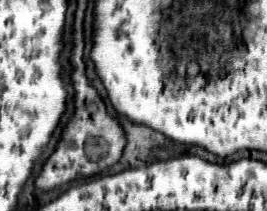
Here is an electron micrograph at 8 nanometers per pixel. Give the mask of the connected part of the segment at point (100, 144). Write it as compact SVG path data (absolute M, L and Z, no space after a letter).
M78 35L76 37L74 57L72 57L72 63L74 63L72 81L74 81L74 87L78 89L76 99L74 99L76 113L74 113L72 121L68 123L56 151L50 155L50 159L46 161L42 173L36 179L36 185L42 191L50 191L50 189L62 187L66 183L98 175L100 171L104 171L104 169L112 167L114 163L118 163L118 159L122 157L122 151L126 147L126 133L124 133L122 125L114 117L108 115L102 97L90 85L90 81L86 77L86 65L82 61L82 57L84 57L84 41L80 41L80 35Z

